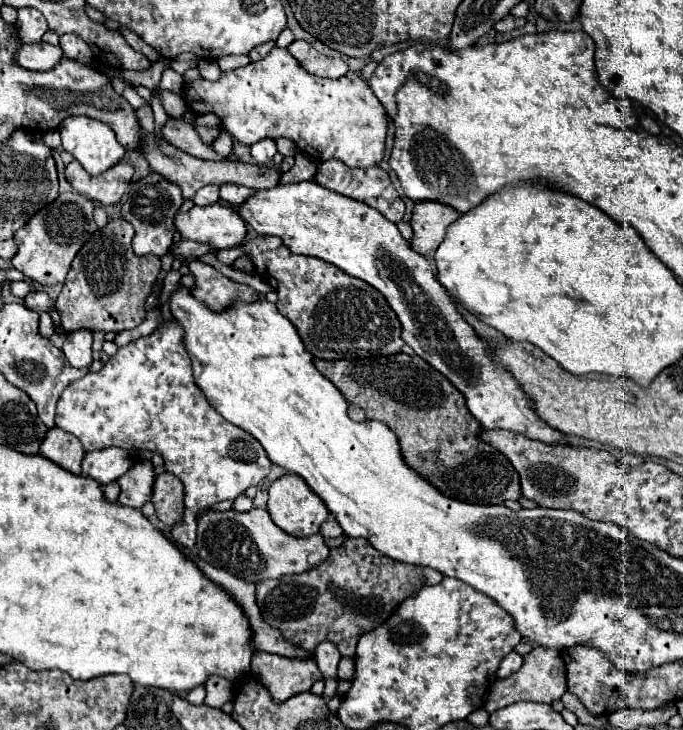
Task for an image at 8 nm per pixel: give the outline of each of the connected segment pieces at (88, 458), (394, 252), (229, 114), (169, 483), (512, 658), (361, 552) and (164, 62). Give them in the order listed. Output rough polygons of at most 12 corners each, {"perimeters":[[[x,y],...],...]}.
{"perimeters":[[[120,447],[90,451],[82,473],[106,485],[130,469]],[[316,185],[240,217],[378,289],[484,429],[546,445],[514,375],[380,211]],[[274,47],[196,79],[186,105],[240,143],[288,137],[372,167],[388,115],[348,71],[310,75]],[[154,477],[152,503],[172,527],[182,517],[184,487],[176,477]],[[516,651],[502,659],[498,679],[506,679],[520,669],[522,655]],[[348,537],[256,583],[264,621],[354,657],[360,635],[442,581]],[[160,59],[144,71],[122,71],[132,85],[150,90],[159,86],[170,65]]]}

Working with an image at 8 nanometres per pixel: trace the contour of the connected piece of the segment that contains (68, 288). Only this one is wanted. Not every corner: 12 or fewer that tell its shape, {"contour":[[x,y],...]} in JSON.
{"contour":[[112,219],[82,245],[54,305],[66,331],[144,321],[160,257]]}

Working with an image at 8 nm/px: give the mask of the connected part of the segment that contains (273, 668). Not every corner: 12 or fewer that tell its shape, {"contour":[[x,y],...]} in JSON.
{"contour":[[258,651],[252,673],[274,703],[322,679],[316,661]]}

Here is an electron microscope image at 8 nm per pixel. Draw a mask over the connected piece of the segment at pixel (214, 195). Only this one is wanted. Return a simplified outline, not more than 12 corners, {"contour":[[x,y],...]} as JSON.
{"contour":[[206,185],[194,195],[200,207],[214,205],[220,199],[216,185]]}

